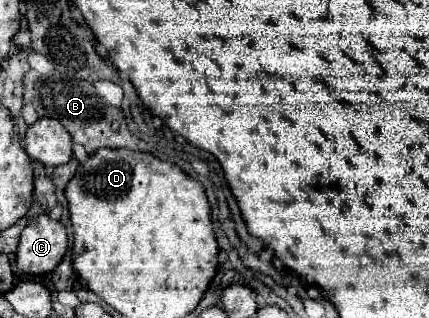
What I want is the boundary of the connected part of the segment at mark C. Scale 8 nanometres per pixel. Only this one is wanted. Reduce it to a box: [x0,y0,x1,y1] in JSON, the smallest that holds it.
[16,215,68,275]

